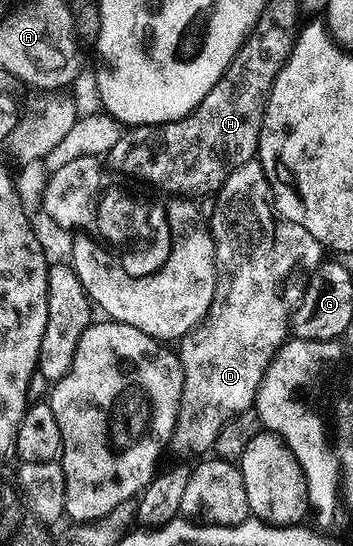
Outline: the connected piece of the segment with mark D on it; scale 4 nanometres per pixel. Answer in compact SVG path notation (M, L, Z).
M257 159L238 165L215 197L215 210L209 219L215 236L215 294L203 320L177 345L179 362L183 365L183 394L175 433L171 436L172 450L191 448L197 453L206 449L208 452L225 422L254 406L269 363L288 340L291 318L303 299L309 274L324 260L325 246L305 227L280 217L274 204L271 184Z

